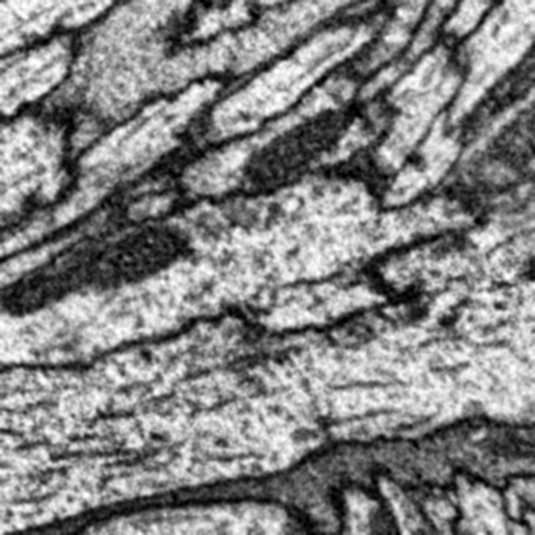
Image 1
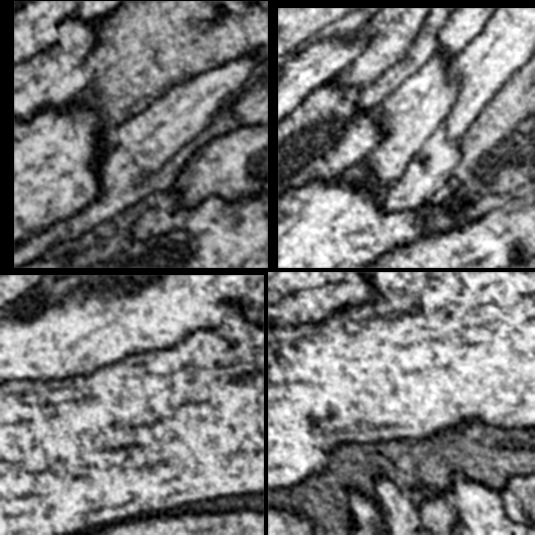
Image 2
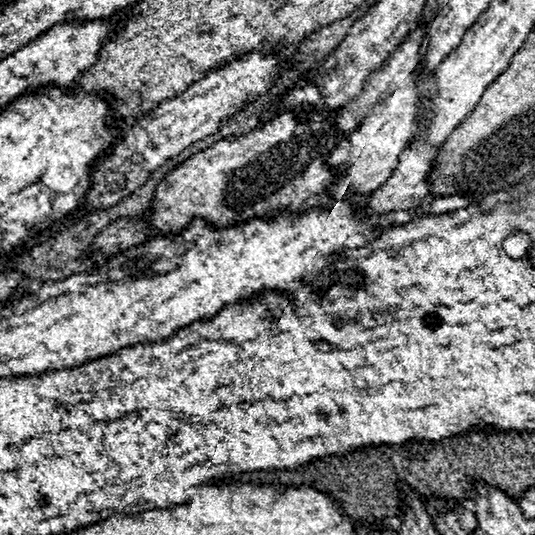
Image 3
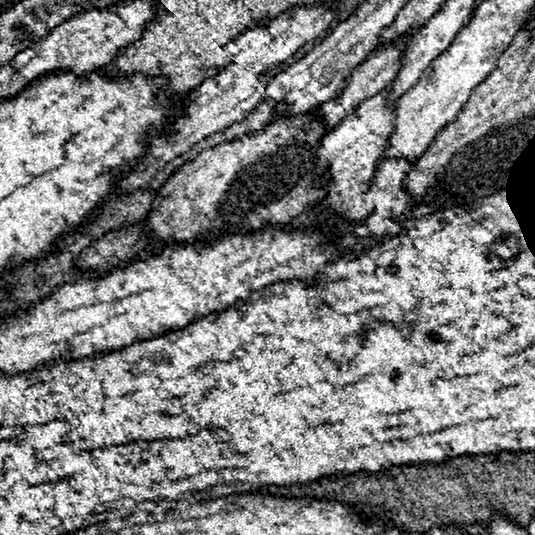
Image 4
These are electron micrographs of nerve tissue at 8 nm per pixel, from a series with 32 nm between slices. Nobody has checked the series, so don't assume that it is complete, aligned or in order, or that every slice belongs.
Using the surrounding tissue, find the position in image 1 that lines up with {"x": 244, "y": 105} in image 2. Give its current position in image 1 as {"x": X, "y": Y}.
{"x": 234, "y": 111}

